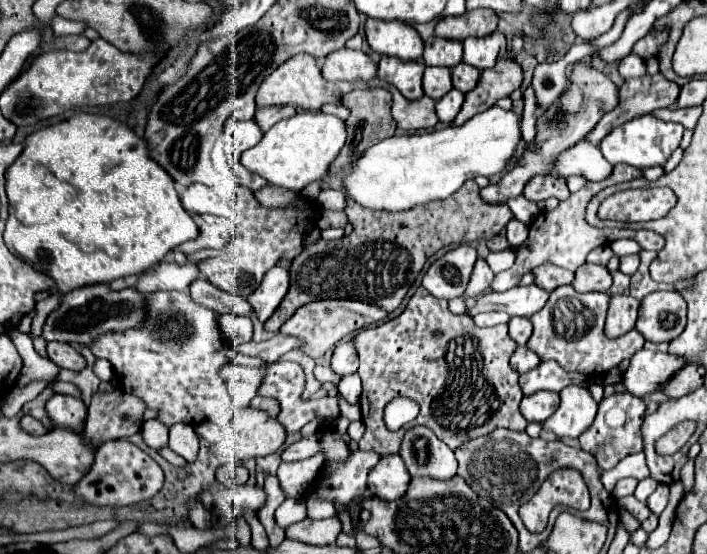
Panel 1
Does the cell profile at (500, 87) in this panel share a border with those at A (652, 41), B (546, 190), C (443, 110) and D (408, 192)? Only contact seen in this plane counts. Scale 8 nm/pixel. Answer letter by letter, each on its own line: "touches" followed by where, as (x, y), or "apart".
A: apart
B: apart
C: touches (459, 110)
D: touches (473, 116)

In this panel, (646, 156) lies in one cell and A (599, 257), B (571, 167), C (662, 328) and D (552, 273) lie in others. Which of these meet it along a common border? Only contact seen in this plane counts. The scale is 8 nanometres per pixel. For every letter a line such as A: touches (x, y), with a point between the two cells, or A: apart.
A: apart
B: touches (605, 157)
C: apart
D: apart

